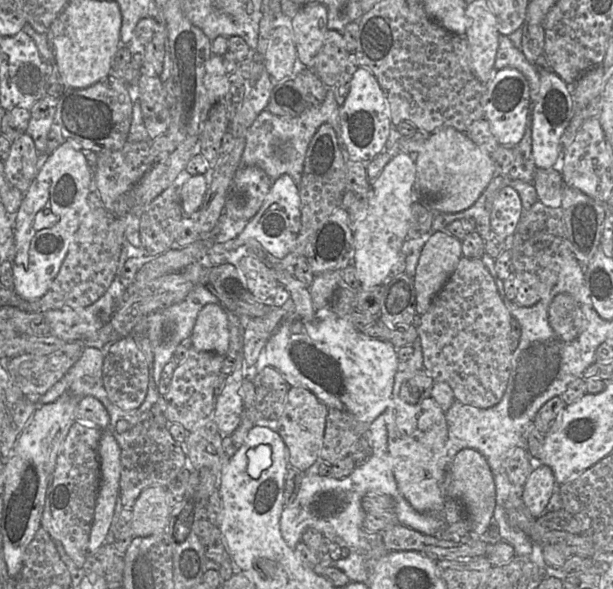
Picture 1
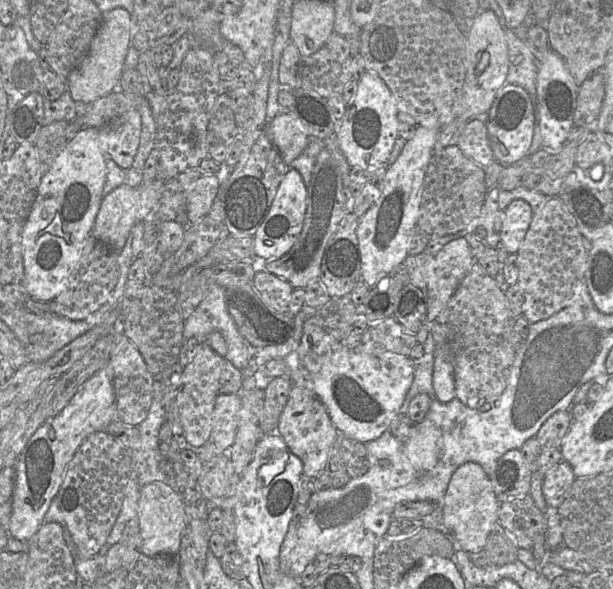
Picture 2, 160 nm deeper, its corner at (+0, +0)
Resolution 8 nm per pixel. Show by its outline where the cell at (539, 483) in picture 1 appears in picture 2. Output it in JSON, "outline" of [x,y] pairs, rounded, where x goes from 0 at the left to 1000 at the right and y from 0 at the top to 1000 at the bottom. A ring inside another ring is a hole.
{"outline":[[[917,783],[902,793],[887,810],[884,837],[894,861],[910,864],[928,835],[940,808],[931,789]]]}

